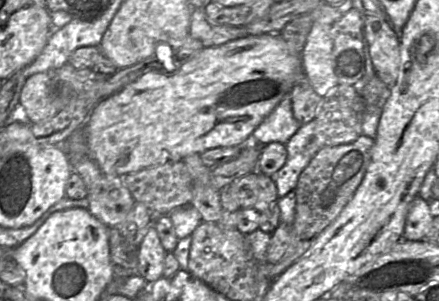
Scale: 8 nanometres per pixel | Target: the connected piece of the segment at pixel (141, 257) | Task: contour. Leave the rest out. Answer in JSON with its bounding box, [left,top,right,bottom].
[138,225,166,283]

